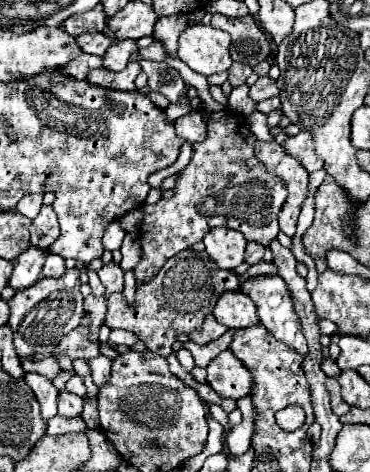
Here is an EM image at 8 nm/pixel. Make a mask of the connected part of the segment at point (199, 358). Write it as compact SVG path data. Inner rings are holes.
M231 328L219 339L204 346L188 341L183 344L183 348L190 351L197 367L206 368L209 361L215 358L215 356L222 351L229 349L229 344L231 343L233 336L235 336L235 332L237 332L237 330Z

